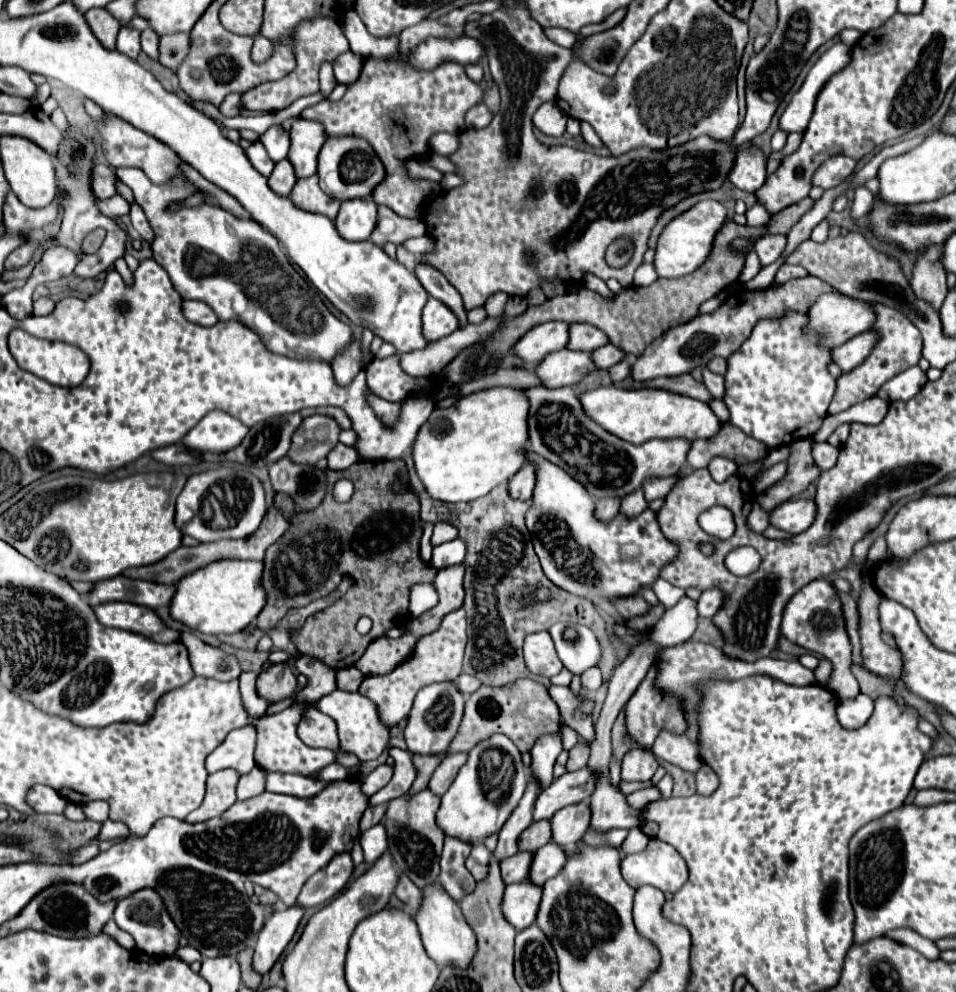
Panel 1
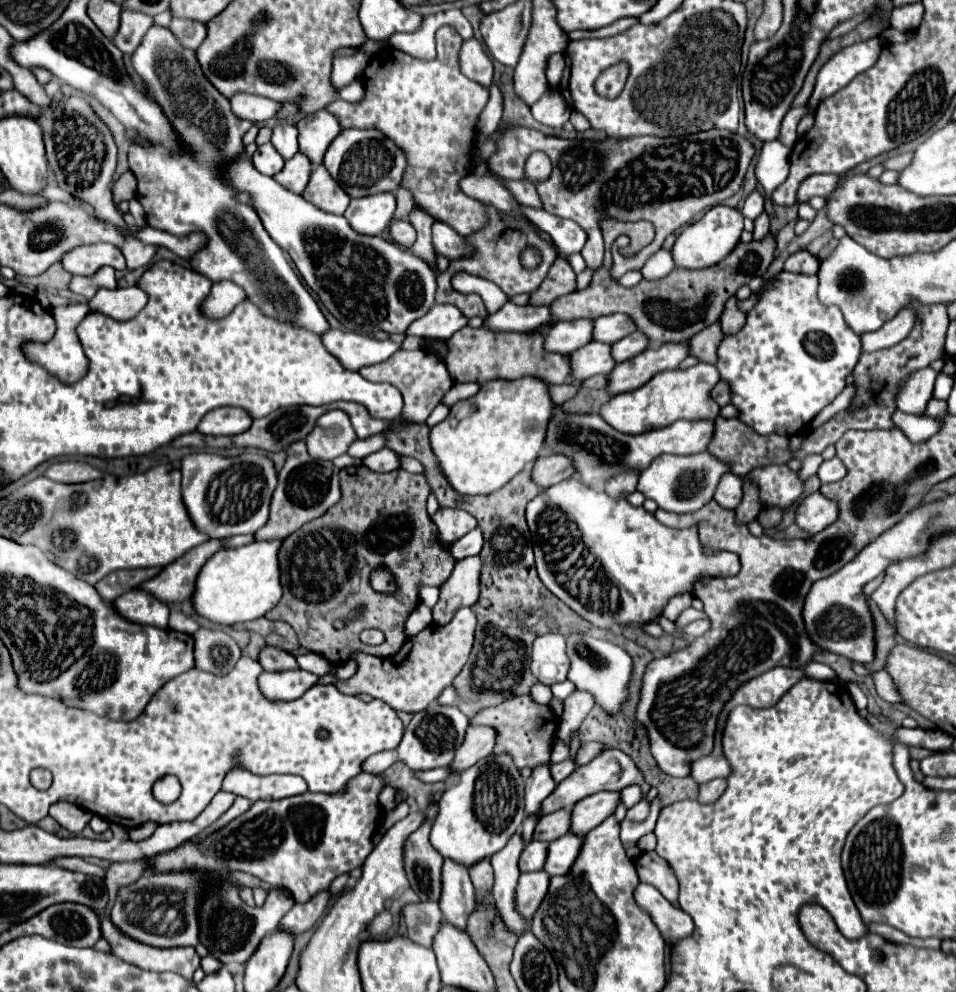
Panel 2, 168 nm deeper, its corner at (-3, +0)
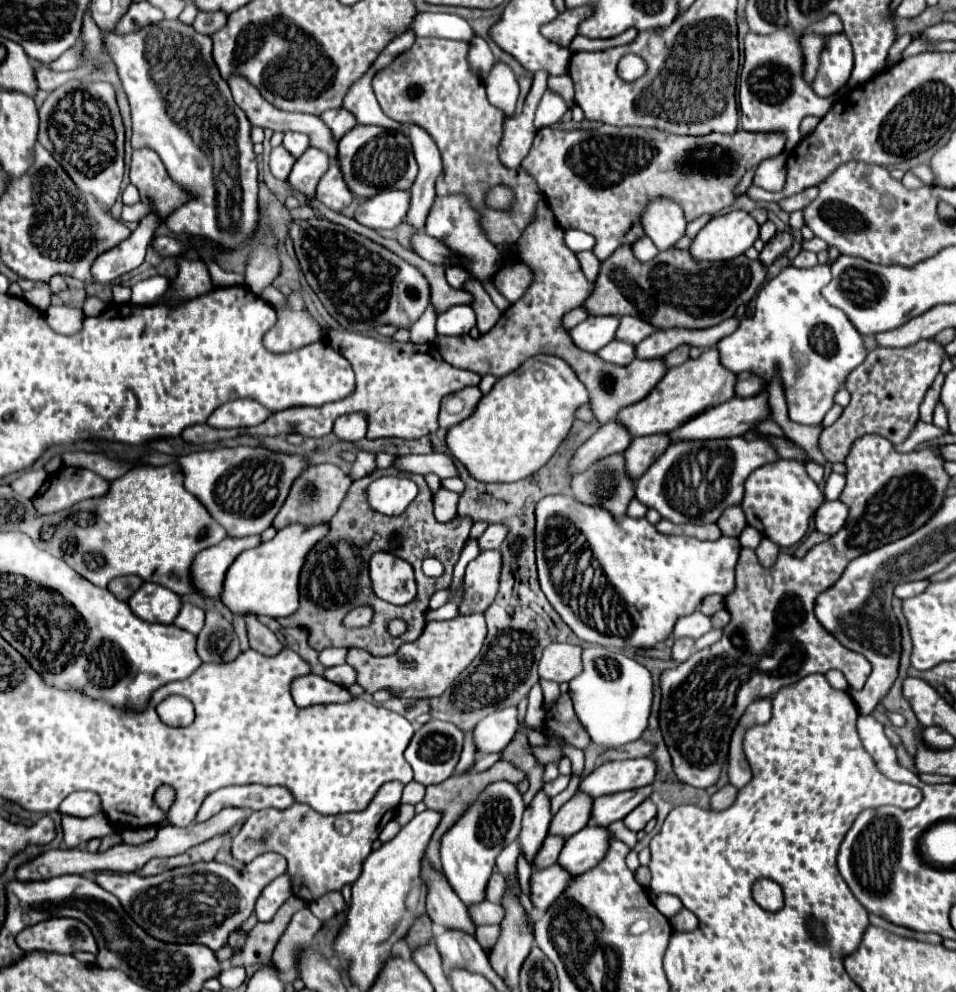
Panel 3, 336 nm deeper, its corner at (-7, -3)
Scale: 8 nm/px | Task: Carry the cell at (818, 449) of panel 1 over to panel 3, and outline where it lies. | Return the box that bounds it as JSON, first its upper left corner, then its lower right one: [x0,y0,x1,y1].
[825,471,845,501]

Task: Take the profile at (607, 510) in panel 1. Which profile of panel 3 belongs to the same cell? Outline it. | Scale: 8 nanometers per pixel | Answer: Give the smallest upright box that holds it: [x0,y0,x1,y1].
[623,435,669,481]

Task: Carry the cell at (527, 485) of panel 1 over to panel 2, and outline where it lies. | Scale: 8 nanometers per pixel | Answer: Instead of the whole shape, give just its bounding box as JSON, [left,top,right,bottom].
[533,454,575,488]

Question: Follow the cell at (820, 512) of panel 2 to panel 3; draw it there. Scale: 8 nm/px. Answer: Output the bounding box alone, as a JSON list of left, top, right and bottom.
[815,499,847,535]

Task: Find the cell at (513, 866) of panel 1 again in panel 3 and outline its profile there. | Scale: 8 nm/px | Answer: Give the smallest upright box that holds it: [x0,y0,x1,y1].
[533,835,565,869]

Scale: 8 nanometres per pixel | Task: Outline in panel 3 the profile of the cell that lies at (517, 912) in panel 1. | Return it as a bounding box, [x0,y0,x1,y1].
[529,865,571,913]

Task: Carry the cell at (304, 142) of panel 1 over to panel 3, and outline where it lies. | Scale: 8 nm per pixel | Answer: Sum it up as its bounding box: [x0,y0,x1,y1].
[321,107,357,141]

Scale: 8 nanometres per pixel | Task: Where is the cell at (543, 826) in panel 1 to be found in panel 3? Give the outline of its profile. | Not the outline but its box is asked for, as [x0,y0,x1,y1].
[549,793,593,837]

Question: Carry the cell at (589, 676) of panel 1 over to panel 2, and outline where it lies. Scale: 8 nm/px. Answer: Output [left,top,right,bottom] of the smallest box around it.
[557,692,593,746]

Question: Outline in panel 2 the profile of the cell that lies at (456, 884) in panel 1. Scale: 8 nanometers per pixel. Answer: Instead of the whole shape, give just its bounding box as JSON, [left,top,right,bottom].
[439,860,475,930]

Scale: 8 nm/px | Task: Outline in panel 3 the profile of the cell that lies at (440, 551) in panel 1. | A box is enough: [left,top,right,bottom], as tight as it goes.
[477,525,507,551]

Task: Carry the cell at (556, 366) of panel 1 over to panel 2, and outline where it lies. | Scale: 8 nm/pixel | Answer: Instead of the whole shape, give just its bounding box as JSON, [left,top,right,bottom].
[571,342,615,386]

